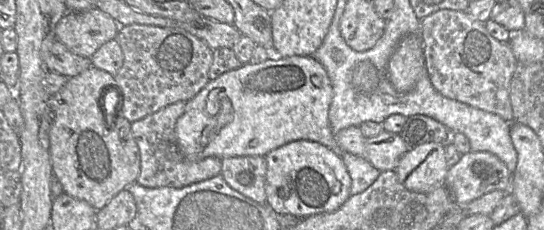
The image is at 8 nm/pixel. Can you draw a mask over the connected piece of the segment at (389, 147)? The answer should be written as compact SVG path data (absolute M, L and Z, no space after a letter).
M383 130L375 137L366 138L361 157L383 172L394 170L407 151L408 147L399 134Z

